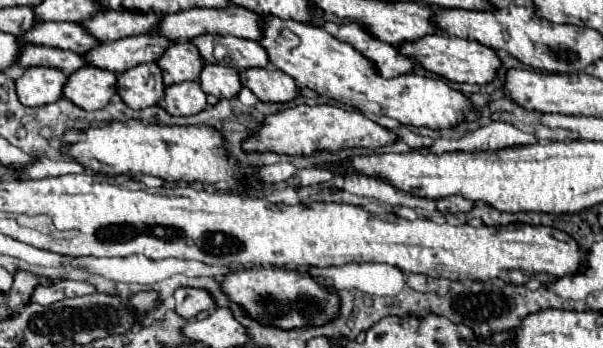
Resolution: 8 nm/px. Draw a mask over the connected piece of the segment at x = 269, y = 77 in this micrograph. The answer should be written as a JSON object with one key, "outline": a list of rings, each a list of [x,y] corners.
{"outline":[[[252,67],[240,71],[240,81],[248,87],[260,101],[284,103],[292,101],[298,95],[296,81],[280,69],[274,67]]]}

